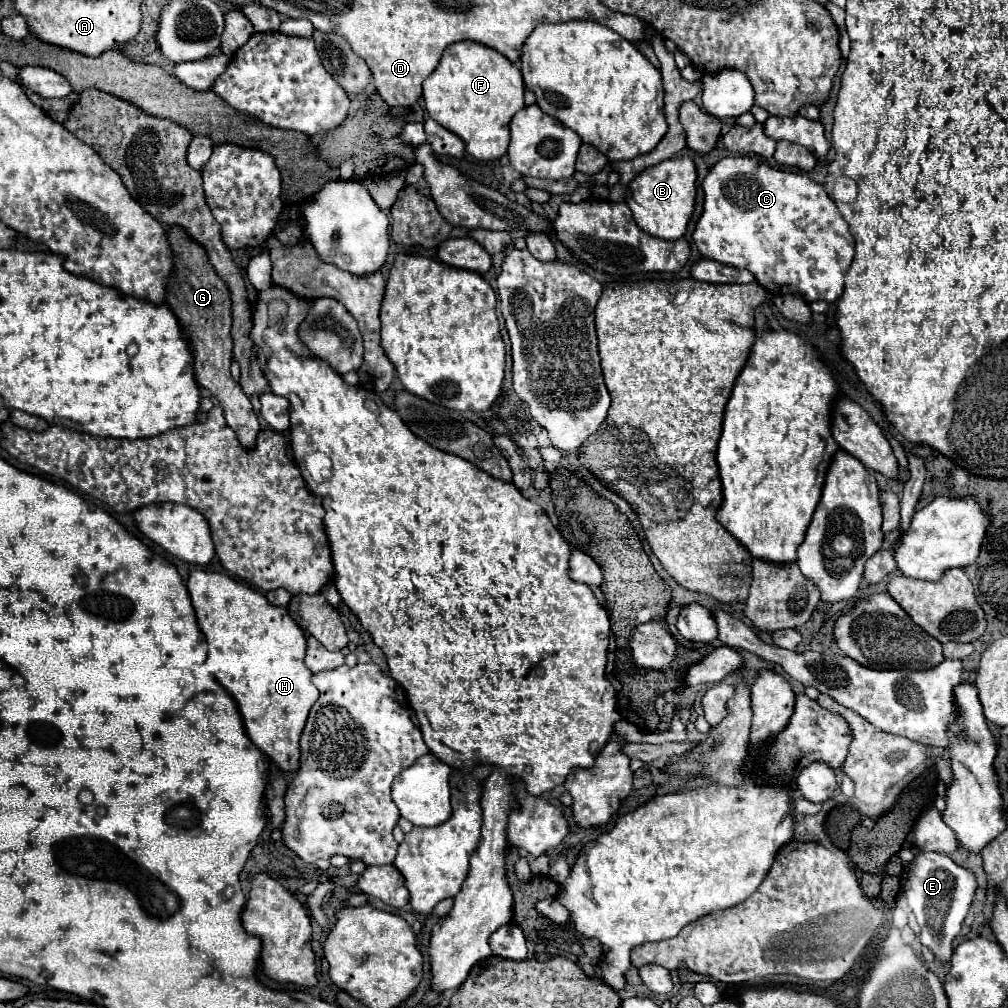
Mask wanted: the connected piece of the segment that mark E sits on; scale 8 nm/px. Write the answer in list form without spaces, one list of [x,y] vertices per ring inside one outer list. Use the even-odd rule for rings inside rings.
[[[923,852],[913,858],[905,878],[905,898],[921,926],[921,944],[935,954],[939,966],[949,966],[953,940],[961,932],[961,924],[973,902],[977,882],[975,876],[957,866],[949,856],[939,852]]]

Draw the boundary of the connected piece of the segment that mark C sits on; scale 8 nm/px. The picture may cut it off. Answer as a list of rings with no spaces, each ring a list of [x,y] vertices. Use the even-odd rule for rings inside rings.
[[[729,156],[719,160],[701,186],[703,214],[695,224],[693,242],[705,258],[749,270],[773,296],[801,294],[807,302],[825,300],[829,304],[841,298],[845,290],[845,274],[855,254],[855,242],[849,234],[847,222],[841,218],[835,202],[823,186],[815,184],[805,174],[775,170],[749,156]]]

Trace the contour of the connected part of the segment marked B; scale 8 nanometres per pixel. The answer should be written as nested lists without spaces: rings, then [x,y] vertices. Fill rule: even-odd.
[[[675,156],[669,160],[663,160],[655,166],[645,168],[641,174],[637,174],[629,186],[625,202],[633,212],[633,218],[637,226],[657,238],[663,240],[677,240],[685,234],[687,222],[693,214],[693,202],[695,202],[695,164],[689,156]]]

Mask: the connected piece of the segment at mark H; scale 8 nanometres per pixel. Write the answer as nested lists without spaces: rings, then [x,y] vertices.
[[[193,570],[187,590],[197,614],[197,624],[209,644],[207,670],[229,690],[243,716],[251,742],[289,772],[299,768],[299,736],[307,714],[319,696],[311,682],[313,672],[305,666],[307,638],[289,616],[287,608],[277,608],[251,586],[227,574]]]

